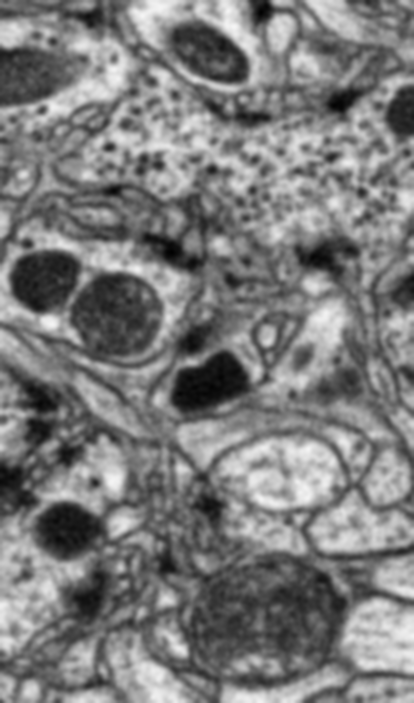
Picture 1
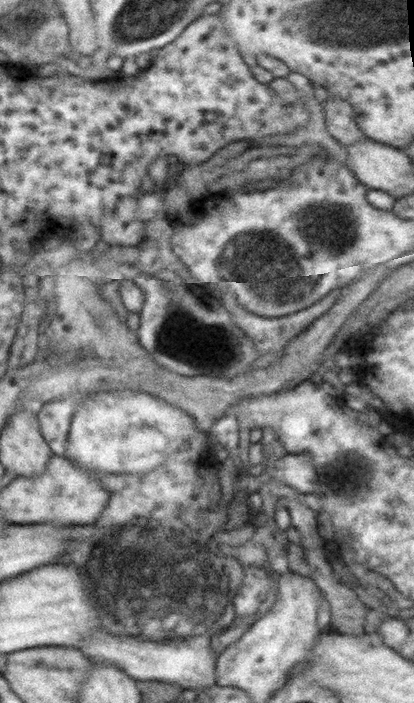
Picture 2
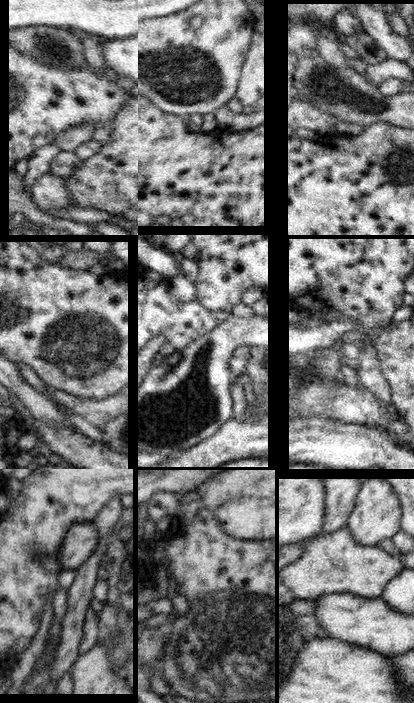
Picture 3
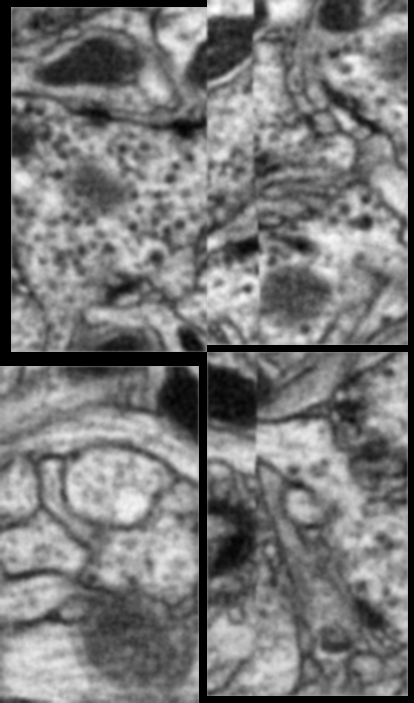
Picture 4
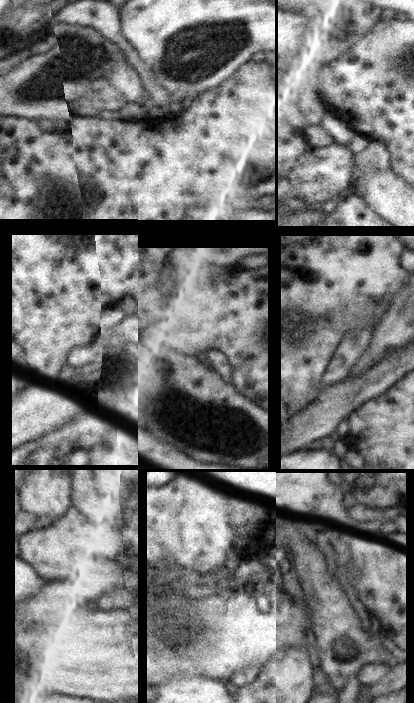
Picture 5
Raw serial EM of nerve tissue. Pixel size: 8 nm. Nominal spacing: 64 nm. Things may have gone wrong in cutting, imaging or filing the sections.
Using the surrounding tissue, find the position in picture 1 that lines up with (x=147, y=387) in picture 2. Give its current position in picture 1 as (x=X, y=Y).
(x=260, y=425)

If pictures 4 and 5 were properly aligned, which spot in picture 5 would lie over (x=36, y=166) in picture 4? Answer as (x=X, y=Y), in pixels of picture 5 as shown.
(x=6, y=192)

